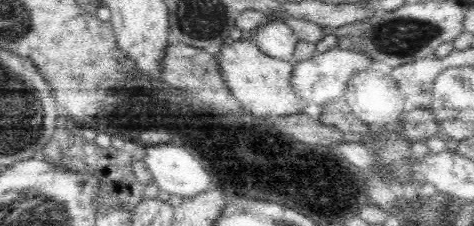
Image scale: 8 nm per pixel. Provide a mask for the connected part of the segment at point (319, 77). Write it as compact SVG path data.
M333 47L325 53L318 53L311 59L294 62L292 74L292 87L295 94L310 105L327 104L329 101L342 99L348 87L348 82L354 74L363 69L371 68L374 60L357 49Z

